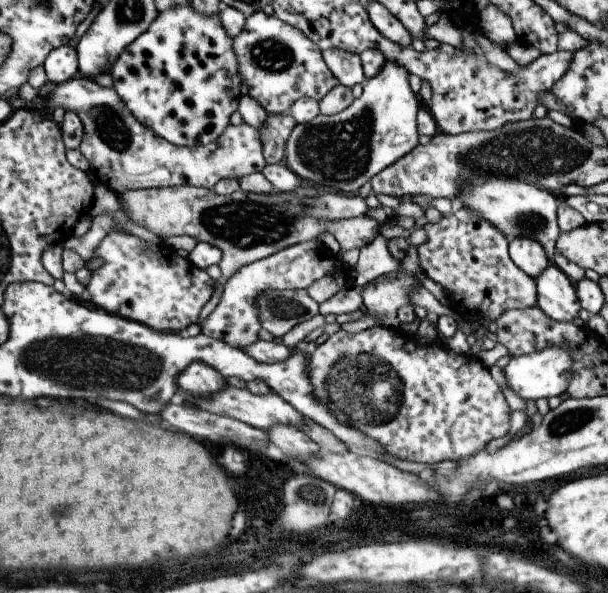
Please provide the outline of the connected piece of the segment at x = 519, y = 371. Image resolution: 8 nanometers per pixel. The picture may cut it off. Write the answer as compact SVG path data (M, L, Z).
M555 346L531 354L512 357L508 366L503 370L508 386L525 401L561 396L567 391L573 374L571 350L568 347Z

